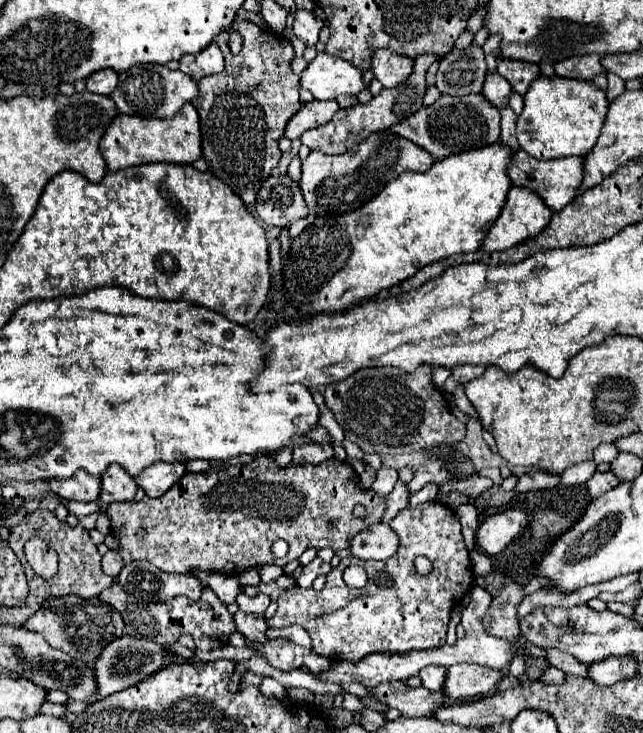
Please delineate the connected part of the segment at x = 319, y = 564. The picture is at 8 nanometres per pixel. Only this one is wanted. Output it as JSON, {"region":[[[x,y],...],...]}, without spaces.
{"region":[[[315,557],[309,565],[303,567],[301,575],[297,577],[297,585],[303,587],[303,589],[307,589],[307,587],[311,587],[311,583],[313,583],[319,575],[329,575],[329,571],[331,571],[331,565],[325,563],[325,561],[321,561],[319,557]]]}

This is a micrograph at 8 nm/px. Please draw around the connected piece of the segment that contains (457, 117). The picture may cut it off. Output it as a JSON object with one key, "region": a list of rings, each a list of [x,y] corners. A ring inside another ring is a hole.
{"region":[[[441,95],[431,107],[423,107],[413,117],[401,121],[401,125],[393,125],[393,133],[421,145],[425,151],[433,155],[435,161],[441,161],[449,155],[465,153],[471,149],[487,147],[499,141],[501,127],[499,127],[499,109],[485,103],[481,95],[465,95],[465,97],[449,97]]]}

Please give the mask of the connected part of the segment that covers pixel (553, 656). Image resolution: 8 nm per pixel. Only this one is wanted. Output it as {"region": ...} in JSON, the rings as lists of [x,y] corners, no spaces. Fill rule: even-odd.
{"region":[[[543,649],[543,651],[545,651],[545,659],[549,665],[561,669],[563,673],[573,673],[573,675],[585,677],[585,665],[581,665],[581,661],[577,661],[569,653],[563,653],[559,649]]]}

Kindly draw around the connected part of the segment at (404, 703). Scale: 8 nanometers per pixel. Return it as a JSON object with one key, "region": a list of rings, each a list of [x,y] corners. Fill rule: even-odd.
{"region":[[[403,681],[381,683],[369,689],[369,693],[387,707],[397,709],[403,717],[431,717],[431,713],[439,709],[441,701],[445,699],[441,697],[441,693],[431,693],[425,687],[413,689],[407,687]]]}

